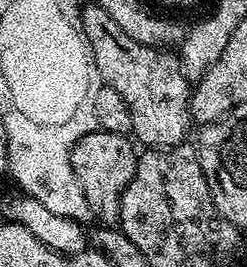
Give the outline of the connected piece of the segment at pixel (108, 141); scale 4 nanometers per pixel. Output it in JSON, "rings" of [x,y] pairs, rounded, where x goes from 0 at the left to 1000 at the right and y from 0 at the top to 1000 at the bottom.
{"rings":[[[405,479],[336,509],[304,539],[296,640],[312,648],[312,670],[344,723],[364,805],[381,820],[393,813],[413,850],[457,854],[486,835],[490,738],[514,689],[530,689],[547,659],[559,588],[563,562],[534,513]]]}

